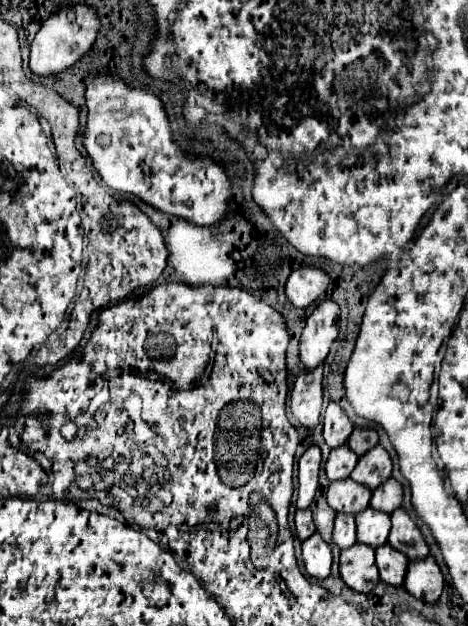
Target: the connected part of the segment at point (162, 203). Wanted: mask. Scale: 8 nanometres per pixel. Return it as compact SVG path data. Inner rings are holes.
M103 75L93 79L89 77L85 83L87 83L85 99L87 99L89 117L87 117L87 129L83 131L81 139L105 185L117 191L133 193L135 197L139 197L141 201L153 205L163 213L183 217L195 225L215 227L221 221L221 217L227 213L227 201L231 197L229 181L223 167L217 161L191 159L181 153L181 149L175 145L163 105L153 93L141 89L129 89L125 83Z

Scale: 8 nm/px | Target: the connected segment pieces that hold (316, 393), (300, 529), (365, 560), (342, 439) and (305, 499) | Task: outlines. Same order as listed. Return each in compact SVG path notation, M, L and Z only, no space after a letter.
M319 365L315 371L301 373L291 393L293 417L307 429L313 429L319 423L321 397L323 397L321 381L323 381L323 367Z
M297 511L295 513L295 531L301 541L309 539L315 533L315 523L311 517L311 511Z
M359 543L341 553L339 571L347 587L365 595L371 593L379 583L379 571L375 567L375 551Z
M331 401L327 411L325 411L325 419L323 419L323 437L325 437L325 443L331 449L343 447L343 445L347 445L347 441L351 437L351 431L353 431L351 419L341 411L341 407L337 403Z
M311 445L301 457L297 465L297 483L299 483L299 497L297 507L307 509L313 503L313 497L319 487L319 469L321 469L321 449Z

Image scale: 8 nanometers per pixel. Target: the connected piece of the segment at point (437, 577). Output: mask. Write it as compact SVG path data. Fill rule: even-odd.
M433 557L419 559L419 563L409 563L405 589L415 599L421 599L423 603L433 605L433 603L437 603L437 599L443 591L443 585L445 585L445 581L443 581L441 569Z

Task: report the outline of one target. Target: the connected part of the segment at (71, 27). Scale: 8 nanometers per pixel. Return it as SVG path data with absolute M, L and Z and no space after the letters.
M77 5L73 9L73 21L67 17L67 11L53 15L51 19L47 19L41 25L39 33L33 39L29 69L39 77L47 77L47 75L57 75L57 73L73 67L95 43L97 31L99 31L99 17L97 17L95 9L91 9L91 7Z

